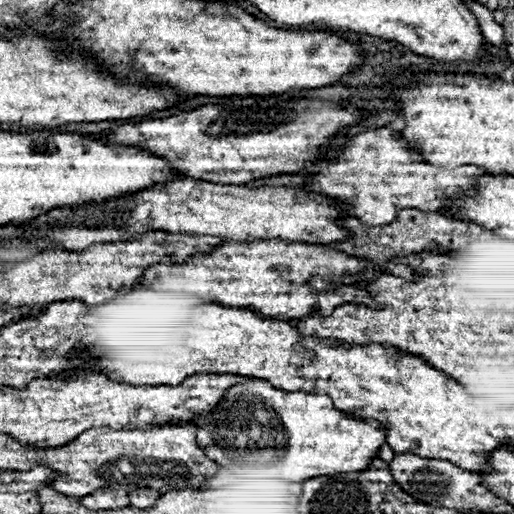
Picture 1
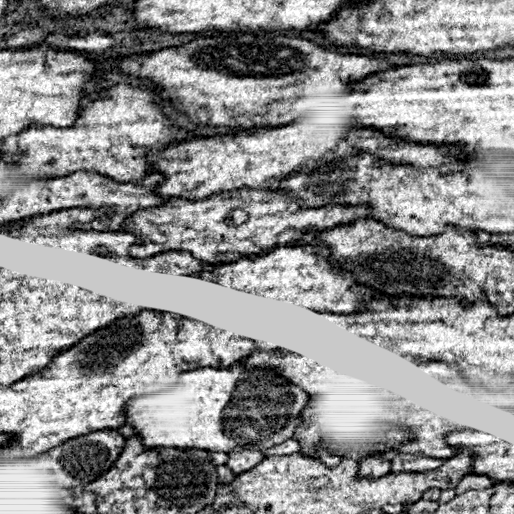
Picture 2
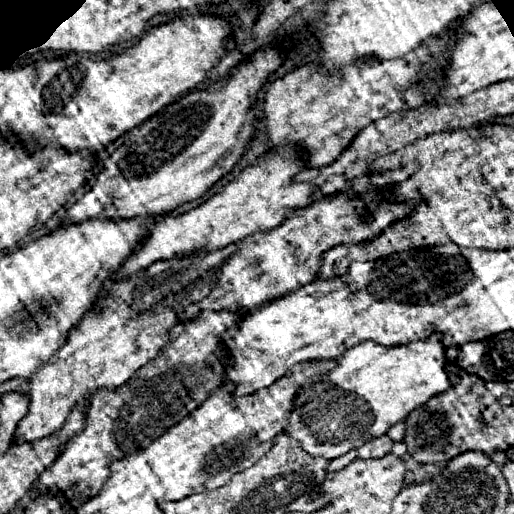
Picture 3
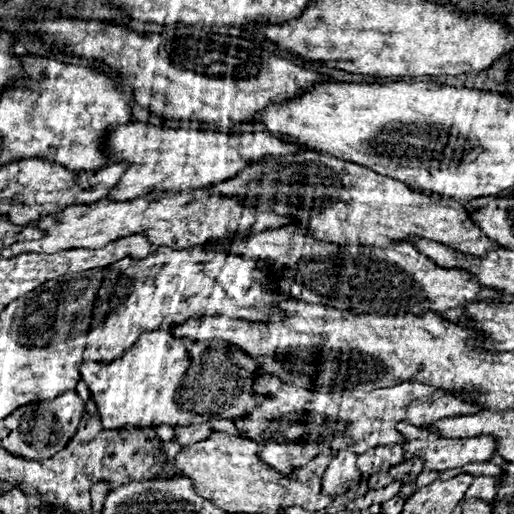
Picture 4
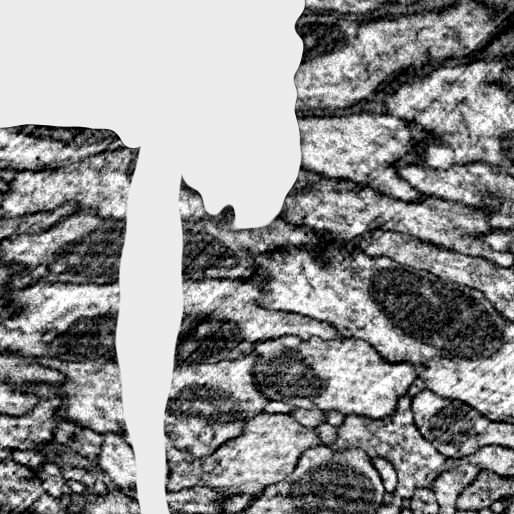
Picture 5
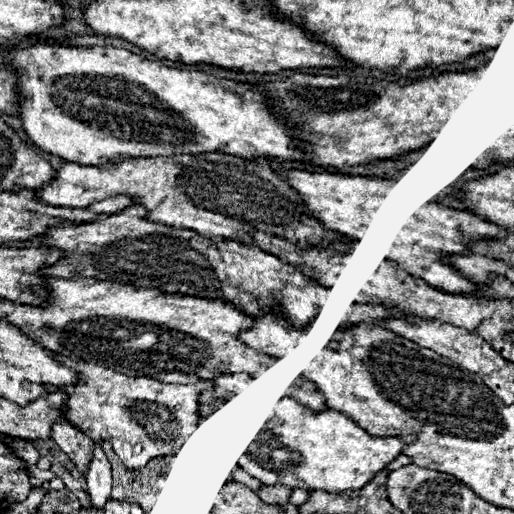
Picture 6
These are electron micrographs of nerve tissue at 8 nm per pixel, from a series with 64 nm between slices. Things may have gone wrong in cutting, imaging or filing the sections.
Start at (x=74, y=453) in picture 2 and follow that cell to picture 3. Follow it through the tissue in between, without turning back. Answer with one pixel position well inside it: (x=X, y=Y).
(x=513, y=356)

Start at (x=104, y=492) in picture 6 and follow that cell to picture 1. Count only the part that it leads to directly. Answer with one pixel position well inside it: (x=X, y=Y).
(x=143, y=498)

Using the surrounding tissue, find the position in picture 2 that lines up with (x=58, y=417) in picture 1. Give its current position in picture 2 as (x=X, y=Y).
(x=469, y=349)

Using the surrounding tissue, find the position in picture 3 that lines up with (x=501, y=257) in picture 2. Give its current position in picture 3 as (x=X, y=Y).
(x=70, y=453)

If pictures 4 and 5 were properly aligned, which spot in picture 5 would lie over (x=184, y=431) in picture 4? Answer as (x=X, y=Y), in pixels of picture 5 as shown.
(x=306, y=413)

